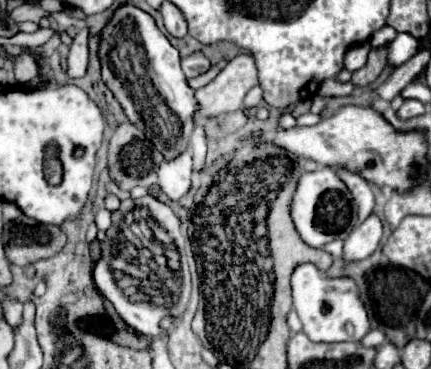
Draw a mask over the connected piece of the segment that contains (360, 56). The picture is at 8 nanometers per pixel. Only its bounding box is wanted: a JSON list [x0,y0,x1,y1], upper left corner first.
[344,42,371,66]

